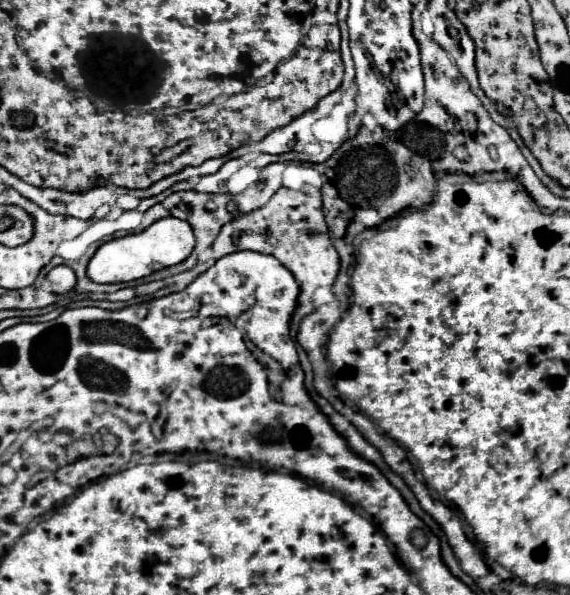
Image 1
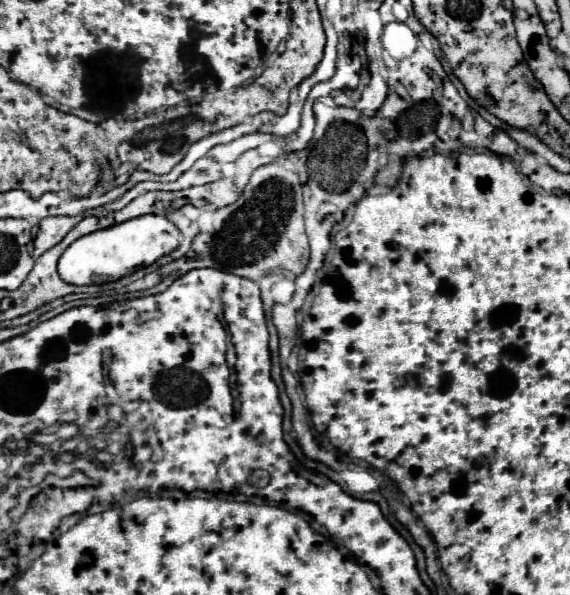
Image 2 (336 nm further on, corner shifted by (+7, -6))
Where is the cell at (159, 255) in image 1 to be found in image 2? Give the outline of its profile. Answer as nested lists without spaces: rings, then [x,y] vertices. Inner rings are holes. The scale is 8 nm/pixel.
[[[140,215],[120,225],[112,225],[76,239],[60,257],[58,273],[66,283],[92,285],[108,283],[134,273],[138,267],[152,265],[160,257],[174,251],[180,243],[180,231],[162,215]]]

